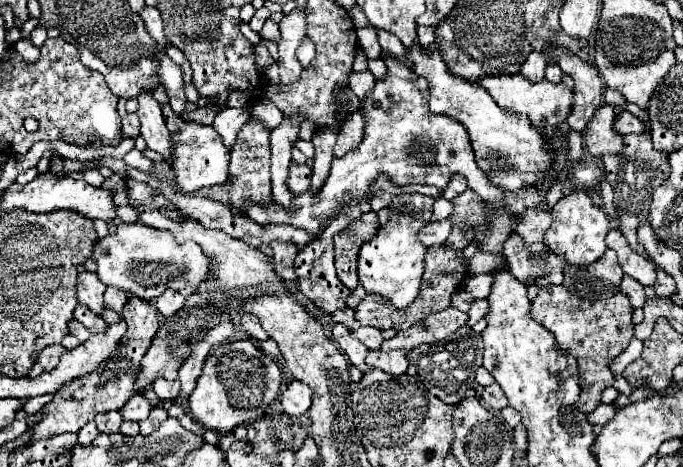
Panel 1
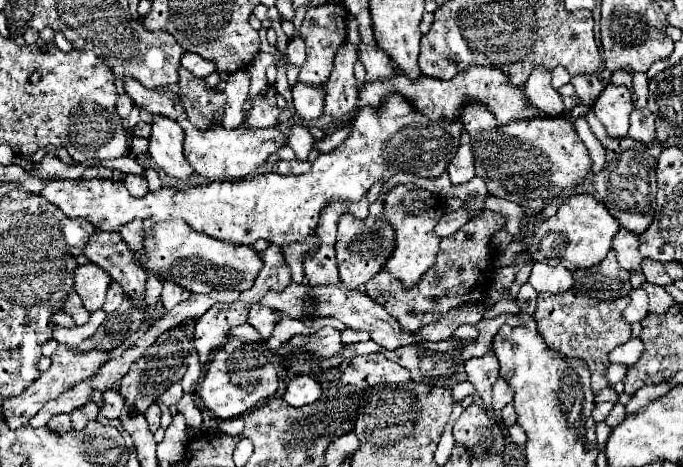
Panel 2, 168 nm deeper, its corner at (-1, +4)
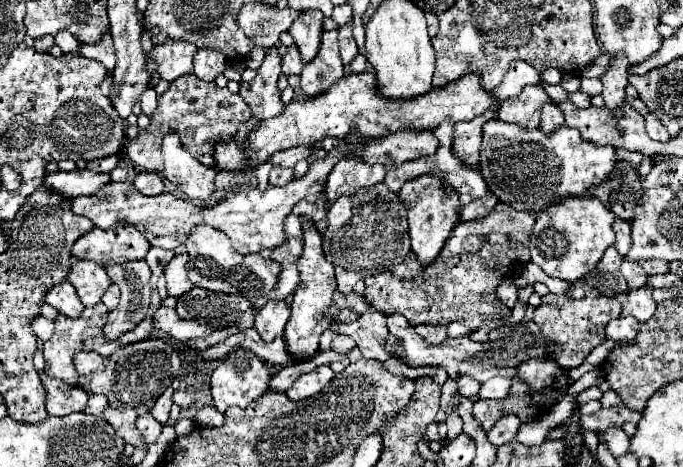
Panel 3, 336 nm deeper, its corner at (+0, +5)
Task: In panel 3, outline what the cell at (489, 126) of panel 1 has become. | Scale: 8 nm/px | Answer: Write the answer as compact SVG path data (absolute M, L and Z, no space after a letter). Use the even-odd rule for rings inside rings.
M491 120L483 128L479 172L489 190L515 210L539 214L565 196L581 196L593 184L607 182L617 164L613 146L589 144L575 128L559 128L553 136L545 136L541 128L527 132L515 124Z

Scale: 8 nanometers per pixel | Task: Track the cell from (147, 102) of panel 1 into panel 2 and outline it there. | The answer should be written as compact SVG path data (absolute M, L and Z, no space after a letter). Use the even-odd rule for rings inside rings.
M154 115L148 153L152 155L156 165L166 171L166 175L188 179L194 171L184 159L182 141L184 141L184 133L176 121L170 121L162 115Z

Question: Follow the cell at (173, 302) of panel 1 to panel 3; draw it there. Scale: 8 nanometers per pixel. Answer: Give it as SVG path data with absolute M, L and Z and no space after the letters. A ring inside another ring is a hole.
M177 254L169 266L165 268L165 278L167 278L167 292L169 296L179 298L181 294L189 292L193 288L193 282L187 278L187 268L185 264L189 262L189 254Z

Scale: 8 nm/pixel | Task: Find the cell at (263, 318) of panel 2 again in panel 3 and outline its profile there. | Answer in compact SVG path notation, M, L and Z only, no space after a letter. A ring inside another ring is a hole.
M273 300L267 302L255 316L255 330L263 340L271 342L277 336L283 336L285 324L291 316L291 306L287 300Z

